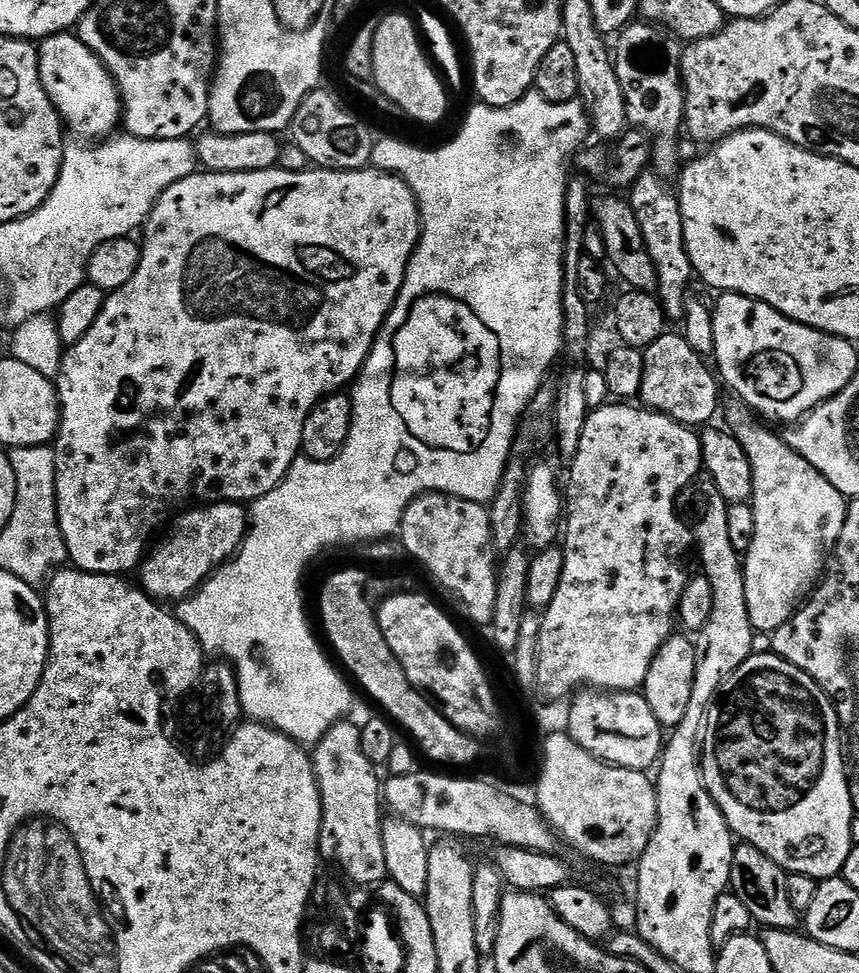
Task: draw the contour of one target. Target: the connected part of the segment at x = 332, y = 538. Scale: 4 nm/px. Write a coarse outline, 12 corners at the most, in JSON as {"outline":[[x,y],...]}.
{"outline":[[579,99],[388,136],[422,231],[333,460],[174,615],[301,746],[349,715],[300,583],[491,502],[564,348]]}

